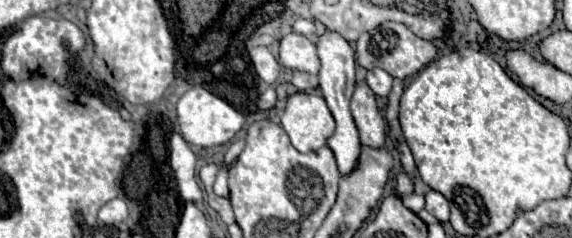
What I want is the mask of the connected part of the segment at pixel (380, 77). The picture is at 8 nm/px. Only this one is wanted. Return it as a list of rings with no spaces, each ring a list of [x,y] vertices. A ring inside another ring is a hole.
[[[382,68],[368,70],[366,82],[374,90],[376,96],[388,96],[390,90],[392,90],[392,76],[386,70],[382,70]]]

